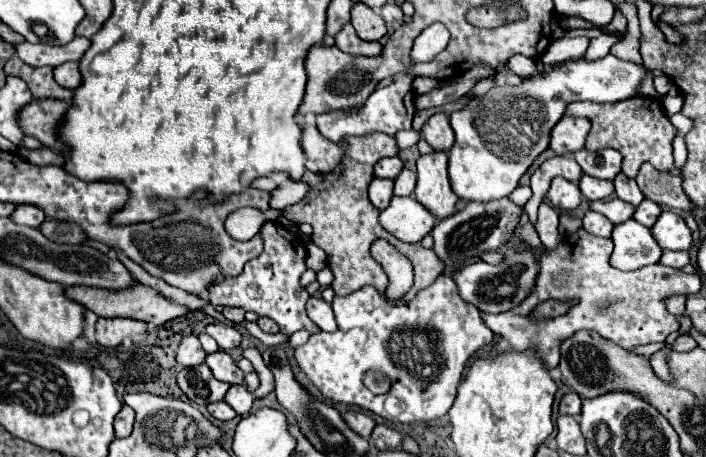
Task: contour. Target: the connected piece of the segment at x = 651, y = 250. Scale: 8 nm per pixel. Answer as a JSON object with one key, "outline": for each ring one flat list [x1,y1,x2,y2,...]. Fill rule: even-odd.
{"outline":[[627,220,615,226,611,238,615,242,611,264,617,270,637,270,655,264,663,254,651,230,635,220]]}

